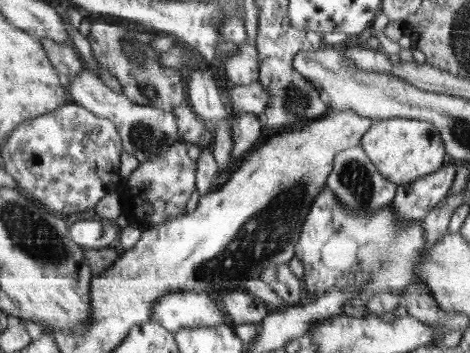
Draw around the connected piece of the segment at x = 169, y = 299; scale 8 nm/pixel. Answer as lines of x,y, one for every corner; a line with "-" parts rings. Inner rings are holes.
186,290
164,295
154,307
152,321
164,325
174,334
185,328
230,325
228,315
211,295

